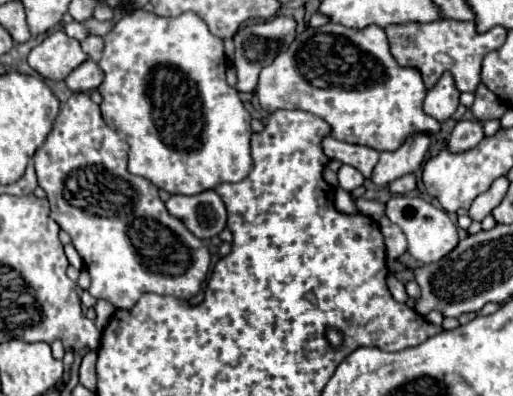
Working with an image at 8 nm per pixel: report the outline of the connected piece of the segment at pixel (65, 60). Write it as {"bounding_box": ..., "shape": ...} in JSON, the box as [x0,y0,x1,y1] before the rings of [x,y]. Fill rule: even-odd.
{"bounding_box":[28,30,88,80],"shape":[[[62,30],[48,34],[28,56],[28,64],[48,80],[64,80],[84,60],[88,60],[88,54],[80,48],[80,42],[68,38]]]}

